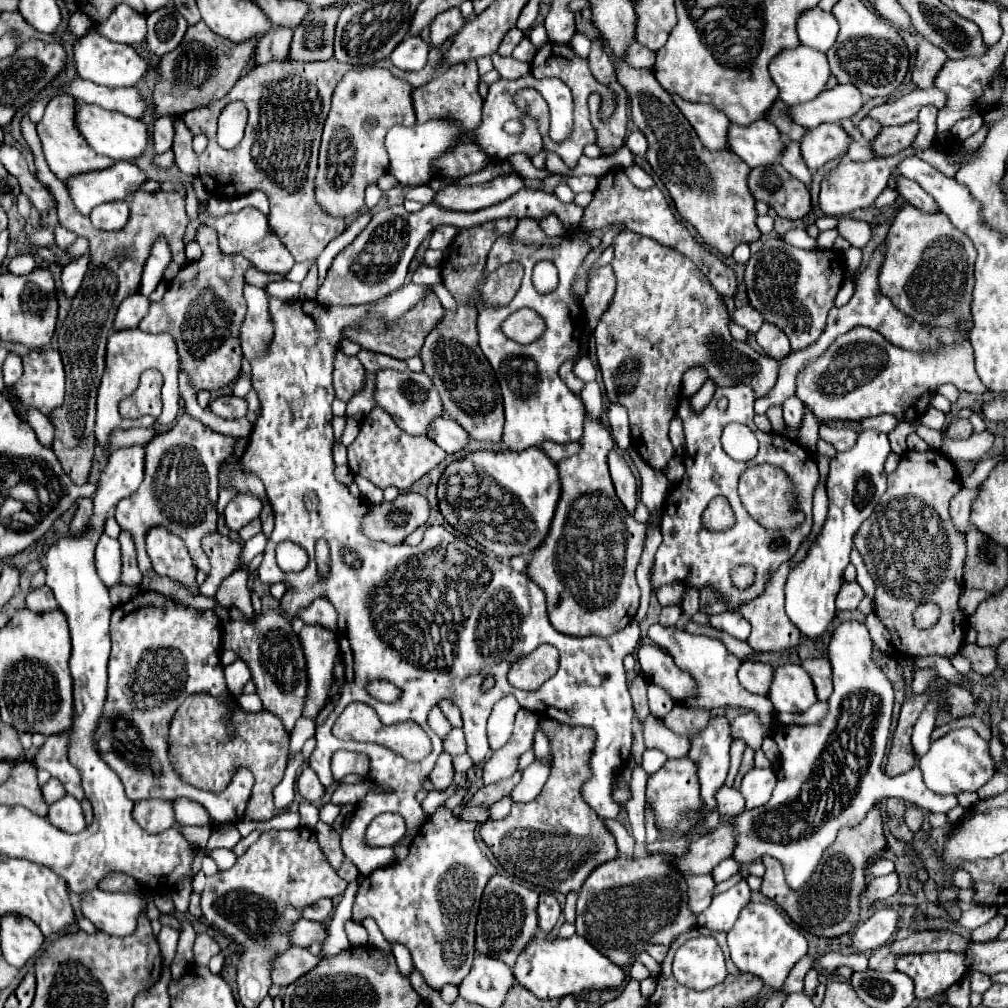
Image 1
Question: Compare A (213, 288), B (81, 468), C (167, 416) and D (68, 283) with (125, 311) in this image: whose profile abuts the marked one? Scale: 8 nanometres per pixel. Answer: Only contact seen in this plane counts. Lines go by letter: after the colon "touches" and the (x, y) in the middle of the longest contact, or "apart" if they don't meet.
A: touches (146, 315)
B: touches (118, 307)
C: touches (124, 329)
D: apart

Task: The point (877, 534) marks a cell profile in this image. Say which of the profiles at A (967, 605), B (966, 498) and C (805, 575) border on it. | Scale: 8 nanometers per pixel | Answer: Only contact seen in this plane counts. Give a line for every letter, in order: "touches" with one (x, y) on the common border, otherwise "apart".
A: touches (960, 605)
B: touches (950, 513)
C: touches (871, 514)

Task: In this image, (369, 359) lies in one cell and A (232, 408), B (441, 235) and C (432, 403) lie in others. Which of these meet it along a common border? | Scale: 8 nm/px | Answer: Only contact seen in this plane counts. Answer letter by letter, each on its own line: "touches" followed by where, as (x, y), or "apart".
A: apart
B: apart
C: touches (391, 369)

